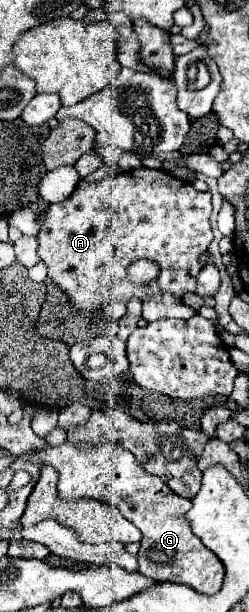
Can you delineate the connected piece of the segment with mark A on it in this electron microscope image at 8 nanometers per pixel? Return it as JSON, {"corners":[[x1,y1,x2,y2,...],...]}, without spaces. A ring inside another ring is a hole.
{"corners":[[131,170,131,172,113,172,97,182,79,182,75,192,57,204,51,204,43,226,37,234,39,240,39,258,49,270,49,278,61,286,69,296,71,304,81,310,95,310,111,302,129,302,131,298,145,300,149,298,149,284,131,284,127,268,133,260,153,260,159,264,159,288,183,300,185,294,195,292,197,274,203,268,203,256,207,246,213,240,211,230,211,194,199,192,193,184,187,184,163,170],[121,222,131,222,131,228,121,226]]}

